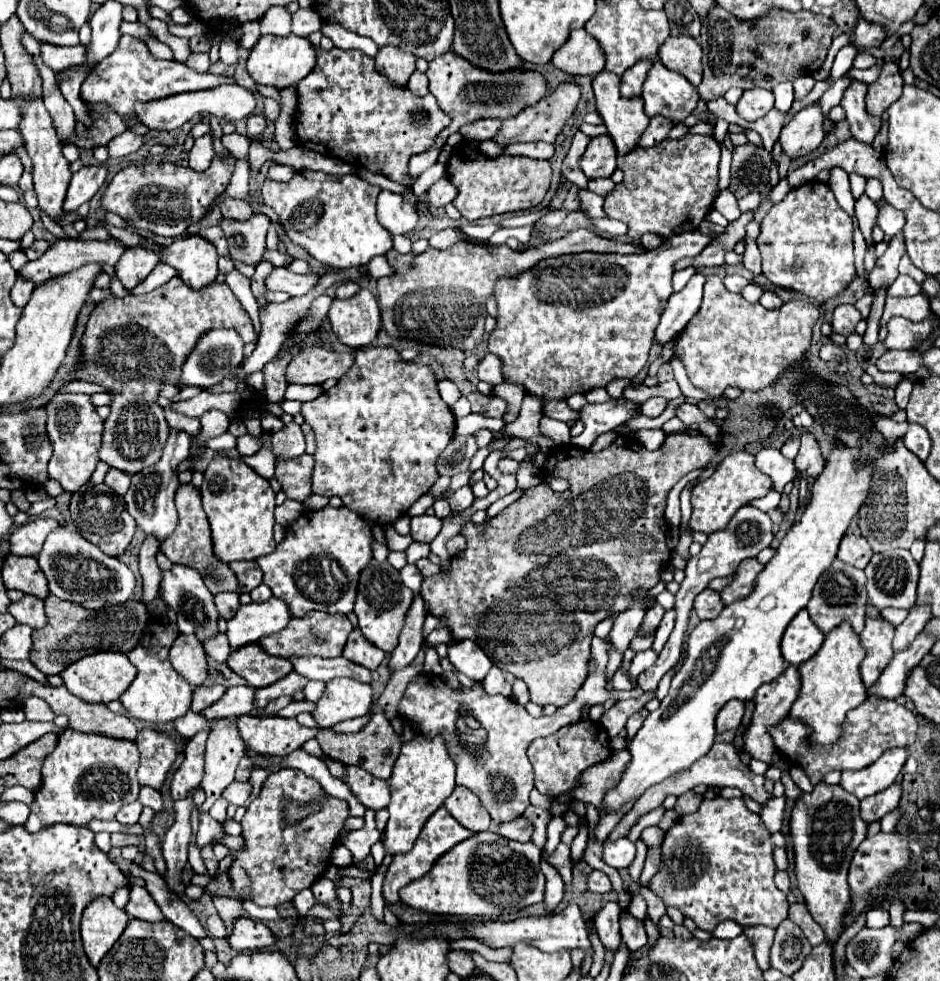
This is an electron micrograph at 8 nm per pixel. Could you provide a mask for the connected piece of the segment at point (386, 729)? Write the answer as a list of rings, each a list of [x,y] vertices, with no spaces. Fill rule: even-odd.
[[[371,707],[369,715],[371,715],[369,723],[357,733],[337,733],[333,729],[319,729],[315,739],[319,741],[319,745],[327,757],[331,757],[343,765],[357,765],[357,767],[369,771],[373,777],[389,779],[393,763],[399,757],[403,741],[395,733],[393,725],[389,723],[389,719],[385,717],[385,711],[381,707]]]

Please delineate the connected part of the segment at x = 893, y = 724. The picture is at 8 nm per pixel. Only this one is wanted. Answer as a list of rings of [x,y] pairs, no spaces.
[[[869,695],[859,707],[851,709],[841,725],[843,733],[833,745],[815,745],[809,743],[811,729],[801,723],[799,719],[791,719],[789,715],[777,723],[775,727],[769,729],[777,753],[787,761],[801,765],[811,779],[813,785],[817,785],[823,775],[829,771],[845,771],[845,769],[863,769],[871,765],[883,751],[893,749],[893,747],[911,747],[917,737],[917,719],[911,711],[907,711],[901,703],[891,701],[891,699],[877,699],[875,695]]]

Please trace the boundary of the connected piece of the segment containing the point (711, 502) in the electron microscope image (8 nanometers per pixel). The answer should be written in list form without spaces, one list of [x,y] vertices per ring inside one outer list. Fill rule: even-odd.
[[[737,451],[727,455],[719,463],[715,473],[707,481],[701,481],[691,493],[691,505],[693,505],[693,513],[689,519],[691,531],[701,531],[709,535],[723,529],[739,507],[749,505],[753,499],[765,497],[771,491],[771,485],[773,485],[771,477],[767,477],[755,467],[755,457],[751,453]]]

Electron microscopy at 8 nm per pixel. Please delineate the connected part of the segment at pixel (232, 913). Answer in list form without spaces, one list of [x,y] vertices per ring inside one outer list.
[[[213,895],[211,901],[213,901],[219,917],[223,919],[223,923],[225,923],[225,927],[227,927],[227,935],[229,935],[229,933],[231,933],[231,927],[233,927],[233,921],[235,921],[237,917],[243,917],[243,915],[245,915],[243,903],[237,901],[237,899],[219,897],[219,895]]]

